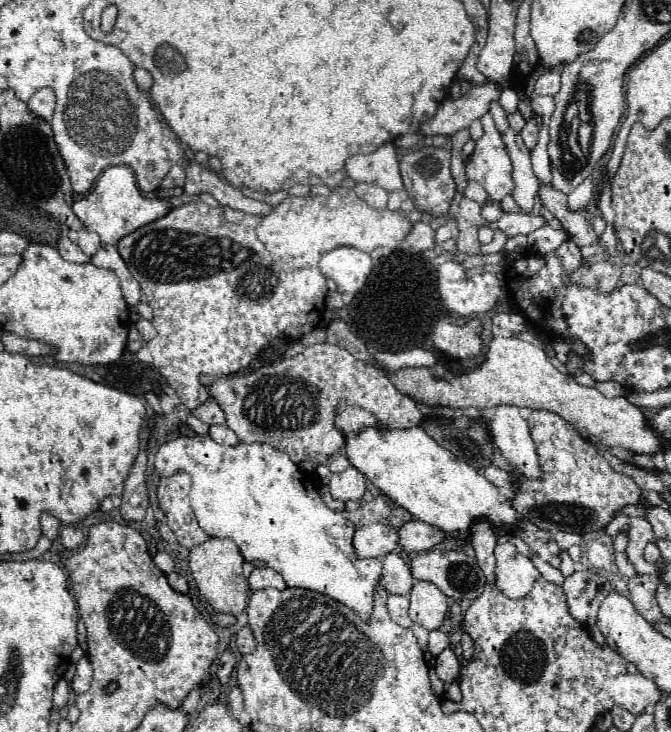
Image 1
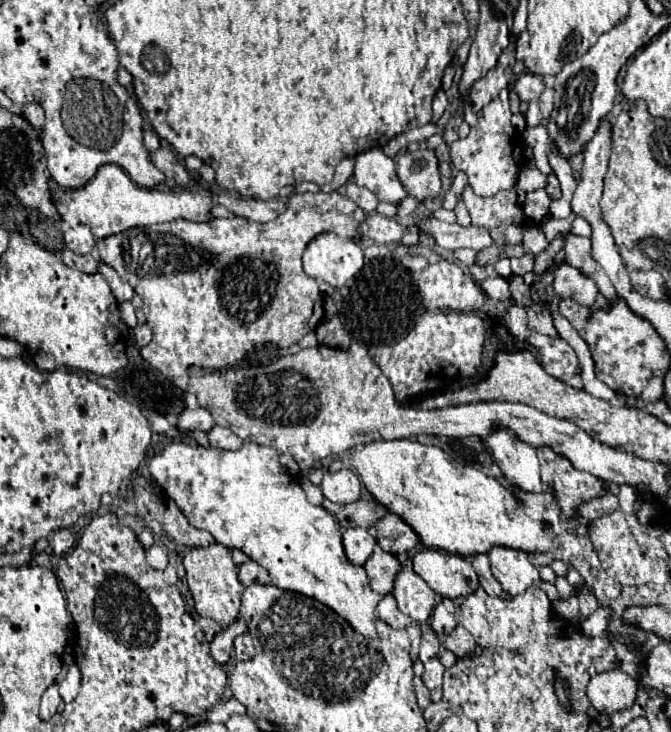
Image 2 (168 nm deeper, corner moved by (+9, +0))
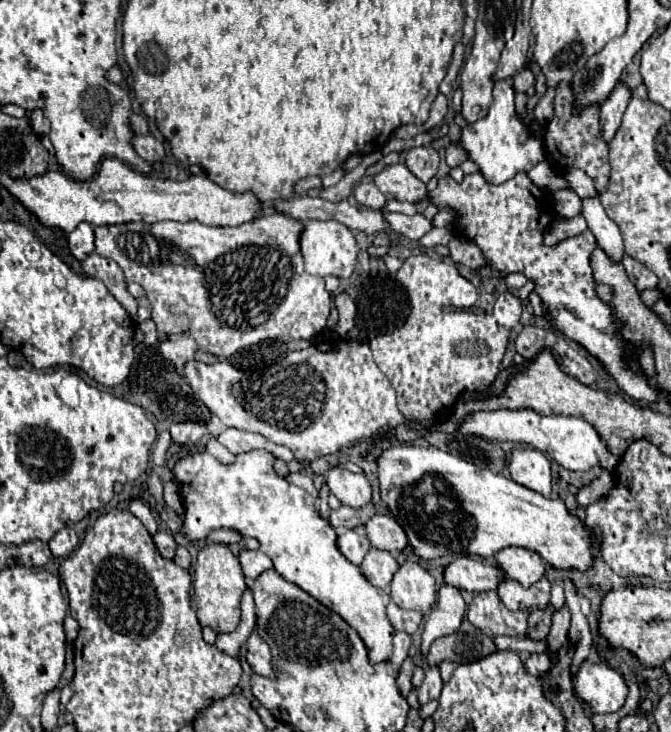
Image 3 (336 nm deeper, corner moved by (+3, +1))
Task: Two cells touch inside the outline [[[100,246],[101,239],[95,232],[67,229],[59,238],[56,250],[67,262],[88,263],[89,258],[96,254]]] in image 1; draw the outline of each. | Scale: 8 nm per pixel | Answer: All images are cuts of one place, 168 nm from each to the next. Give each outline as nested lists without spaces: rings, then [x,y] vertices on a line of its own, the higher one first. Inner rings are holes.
[[[67,229],[65,235],[76,244],[79,249],[82,250],[87,256],[93,256],[96,254],[99,247],[102,246],[101,239],[99,239],[99,235],[95,234],[95,232],[91,232],[89,230],[71,230]]]
[[[65,233],[59,238],[56,250],[61,255],[61,258],[67,260],[67,262],[88,263],[90,258],[76,244],[71,242]]]

